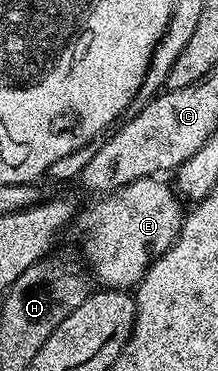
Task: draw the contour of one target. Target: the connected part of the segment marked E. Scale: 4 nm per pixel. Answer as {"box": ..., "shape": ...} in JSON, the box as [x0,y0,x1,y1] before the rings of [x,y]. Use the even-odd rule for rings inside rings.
{"box":[74,176,186,289],"shape":[[[146,176],[130,182],[125,188],[101,195],[88,212],[81,211],[75,217],[74,228],[80,231],[80,248],[84,251],[82,260],[97,285],[135,289],[153,260],[175,242],[186,212],[180,209],[182,200],[177,189],[160,180],[163,179]]]}

